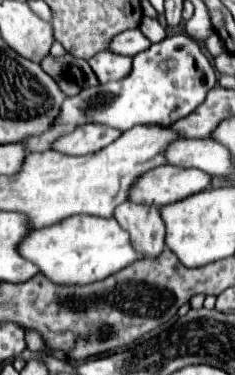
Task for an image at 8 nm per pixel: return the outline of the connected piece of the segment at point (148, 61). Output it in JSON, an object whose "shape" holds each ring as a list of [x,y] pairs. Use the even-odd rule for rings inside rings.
{"shape":[[[173,34],[165,40],[151,44],[133,58],[133,70],[129,76],[117,82],[97,84],[85,88],[75,96],[67,96],[59,116],[53,120],[51,128],[39,136],[29,136],[23,140],[25,152],[47,152],[51,144],[73,132],[85,122],[99,122],[121,132],[137,124],[171,126],[177,120],[189,116],[207,96],[207,92],[217,84],[217,70],[203,54],[201,46],[187,34]]]}

